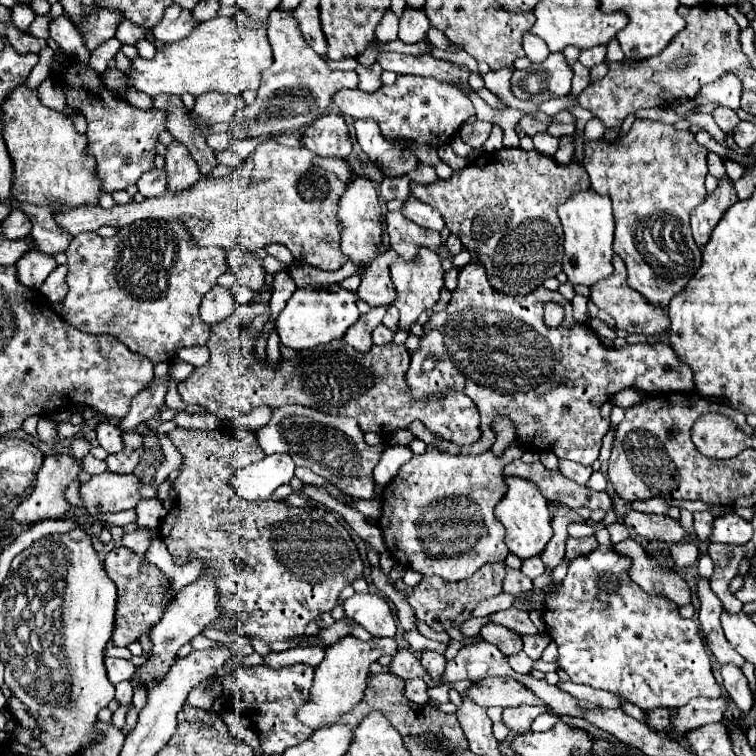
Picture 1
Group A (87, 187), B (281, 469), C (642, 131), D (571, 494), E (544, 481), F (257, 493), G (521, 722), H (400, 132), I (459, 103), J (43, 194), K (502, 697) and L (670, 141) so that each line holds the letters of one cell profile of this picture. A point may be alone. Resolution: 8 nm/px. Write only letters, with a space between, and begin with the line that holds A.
A J
B F
C L
D E
G
H I
K

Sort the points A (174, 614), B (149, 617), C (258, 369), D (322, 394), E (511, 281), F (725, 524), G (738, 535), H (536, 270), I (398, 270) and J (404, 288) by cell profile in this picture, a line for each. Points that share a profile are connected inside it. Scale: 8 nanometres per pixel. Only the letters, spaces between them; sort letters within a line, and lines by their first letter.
A
B
C D
E H
F G
I J

